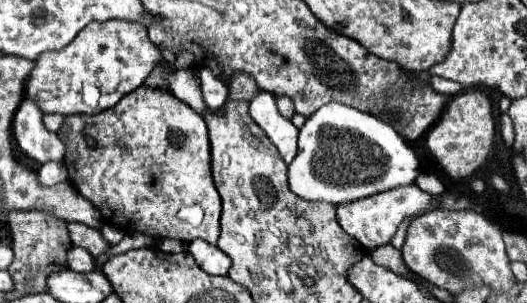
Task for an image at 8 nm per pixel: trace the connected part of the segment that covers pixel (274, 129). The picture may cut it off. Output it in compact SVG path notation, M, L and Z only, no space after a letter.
M261 91L255 95L255 99L249 105L249 115L251 119L267 133L271 143L279 149L283 161L287 165L297 153L297 127L285 119L275 105L275 97L269 95L267 91Z

